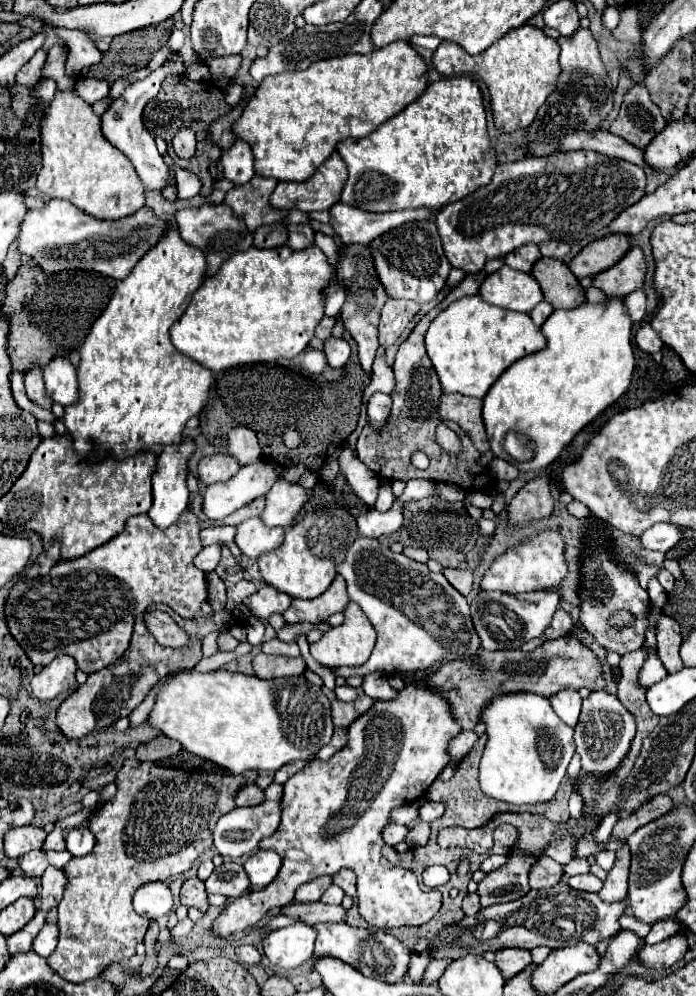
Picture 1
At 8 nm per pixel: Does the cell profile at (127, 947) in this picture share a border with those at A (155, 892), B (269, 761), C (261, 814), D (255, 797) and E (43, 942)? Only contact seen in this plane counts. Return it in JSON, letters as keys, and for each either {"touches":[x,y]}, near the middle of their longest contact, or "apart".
{"A":{"touches":[133,896]},"B":{"touches":[238,773]},"C":{"touches":[217,822]},"D":{"touches":[237,794]},"E":{"touches":[57,941]}}

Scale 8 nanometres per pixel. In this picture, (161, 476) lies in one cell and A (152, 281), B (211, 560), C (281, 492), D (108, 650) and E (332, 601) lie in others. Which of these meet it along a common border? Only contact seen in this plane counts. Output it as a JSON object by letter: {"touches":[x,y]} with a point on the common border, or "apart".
{"A":{"touches":[171,444]},"B":"apart","C":"apart","D":{"touches":[169,524]},"E":"apart"}

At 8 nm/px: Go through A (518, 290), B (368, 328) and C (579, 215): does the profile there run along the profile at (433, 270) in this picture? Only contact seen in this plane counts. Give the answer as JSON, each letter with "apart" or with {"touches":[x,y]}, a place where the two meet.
{"A":"apart","B":{"touches":[376,273]},"C":{"touches":[442,245]}}

